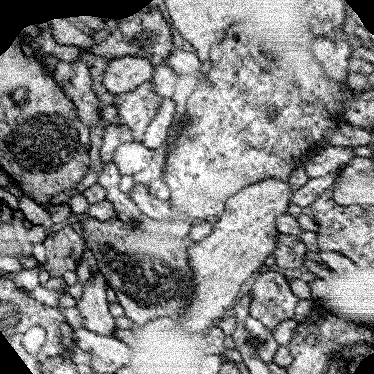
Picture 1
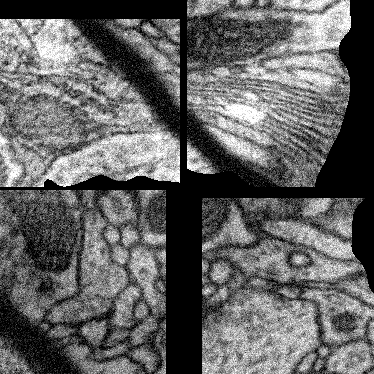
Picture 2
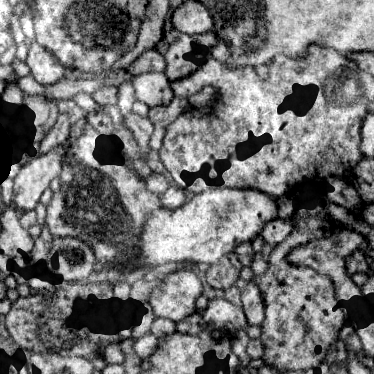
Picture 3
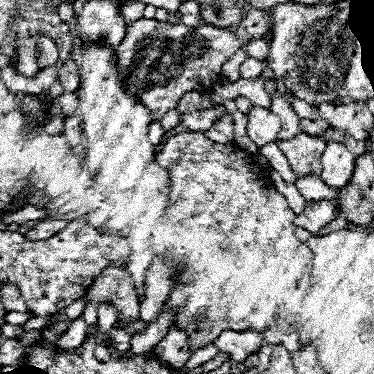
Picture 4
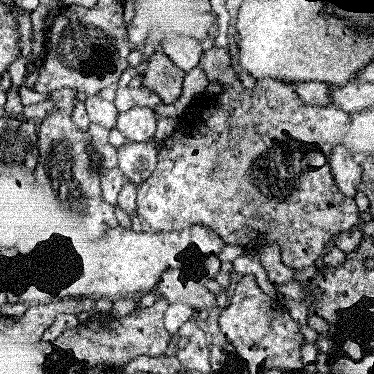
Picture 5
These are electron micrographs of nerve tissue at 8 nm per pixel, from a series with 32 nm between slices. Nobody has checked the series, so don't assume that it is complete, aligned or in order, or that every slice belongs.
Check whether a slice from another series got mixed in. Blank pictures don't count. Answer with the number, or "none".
2

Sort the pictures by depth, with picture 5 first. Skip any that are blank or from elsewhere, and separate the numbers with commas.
5, 4, 1, 3

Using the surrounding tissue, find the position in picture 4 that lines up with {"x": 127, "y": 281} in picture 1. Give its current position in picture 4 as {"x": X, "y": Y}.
{"x": 164, "y": 41}

